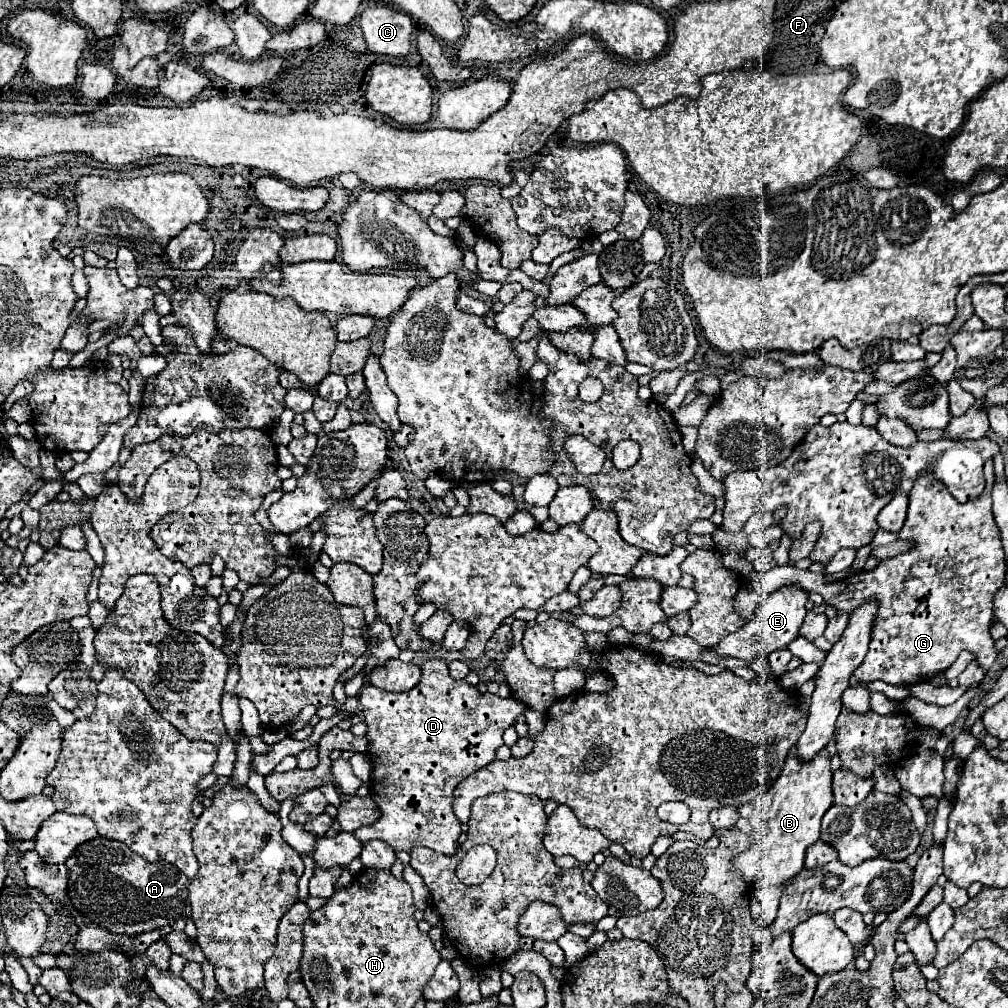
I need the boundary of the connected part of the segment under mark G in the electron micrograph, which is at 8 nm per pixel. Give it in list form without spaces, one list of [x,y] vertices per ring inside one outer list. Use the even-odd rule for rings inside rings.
[[[987,461],[983,493],[967,503],[959,503],[941,481],[923,473],[909,493],[907,519],[897,533],[899,539],[913,541],[907,553],[881,561],[873,571],[857,571],[835,583],[827,583],[823,573],[801,571],[793,565],[773,567],[767,573],[755,571],[735,597],[735,613],[743,621],[751,621],[757,607],[773,591],[791,585],[823,595],[827,605],[844,613],[849,613],[859,601],[875,597],[879,611],[871,631],[869,653],[855,669],[859,681],[871,683],[879,679],[891,685],[921,683],[937,675],[937,671],[951,667],[961,651],[975,653],[975,663],[983,671],[989,671],[997,657],[995,641],[989,633],[993,597],[1003,587],[1007,575],[1001,537],[991,511],[993,483],[993,461]]]

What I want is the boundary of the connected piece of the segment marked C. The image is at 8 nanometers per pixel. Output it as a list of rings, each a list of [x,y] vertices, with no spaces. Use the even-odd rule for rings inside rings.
[[[373,5],[361,13],[359,23],[371,53],[393,57],[405,57],[409,53],[413,21],[407,13]]]

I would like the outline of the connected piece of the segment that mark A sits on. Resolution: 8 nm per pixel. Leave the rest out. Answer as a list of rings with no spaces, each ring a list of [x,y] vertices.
[[[105,837],[91,839],[65,861],[69,869],[67,897],[87,923],[135,937],[191,915],[187,905],[189,879],[171,863],[149,863],[127,845]]]

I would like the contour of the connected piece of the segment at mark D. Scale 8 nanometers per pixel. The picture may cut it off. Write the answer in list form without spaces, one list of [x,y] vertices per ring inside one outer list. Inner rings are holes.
[[[429,659],[423,663],[421,681],[419,685],[415,685],[415,689],[407,693],[387,693],[365,683],[357,699],[367,723],[367,757],[373,763],[371,799],[377,805],[381,817],[371,825],[361,825],[353,831],[353,835],[361,843],[381,839],[395,851],[411,851],[413,847],[421,845],[445,855],[453,855],[457,851],[457,839],[461,835],[461,823],[451,813],[453,789],[463,777],[495,759],[495,751],[503,745],[501,733],[507,727],[515,725],[517,717],[527,711],[527,705],[519,703],[515,697],[503,699],[499,695],[479,693],[477,687],[469,685],[465,679],[453,679],[449,675],[447,663],[437,659]]]

